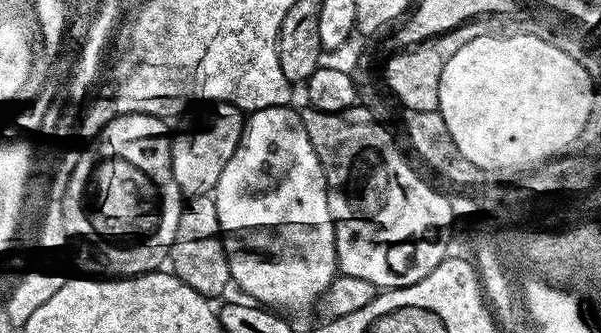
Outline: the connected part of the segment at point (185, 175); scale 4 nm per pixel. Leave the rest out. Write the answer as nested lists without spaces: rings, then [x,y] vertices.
[[[214,104],[209,109],[211,110],[207,112],[203,122],[191,124],[190,134],[194,138],[186,138],[183,142],[175,141],[172,146],[173,153],[170,156],[170,163],[177,175],[178,186],[184,192],[209,191],[212,179],[217,180],[224,164],[230,159],[232,144],[237,143],[242,136],[243,111],[229,104]]]

